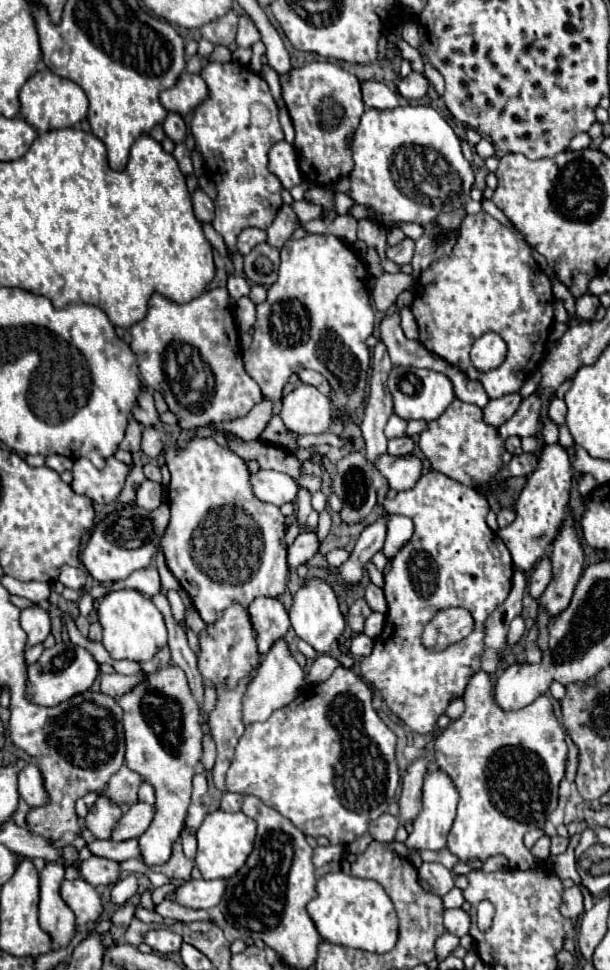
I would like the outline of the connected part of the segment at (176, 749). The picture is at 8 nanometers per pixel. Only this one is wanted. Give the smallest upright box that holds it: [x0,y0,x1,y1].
[119,663,203,865]

